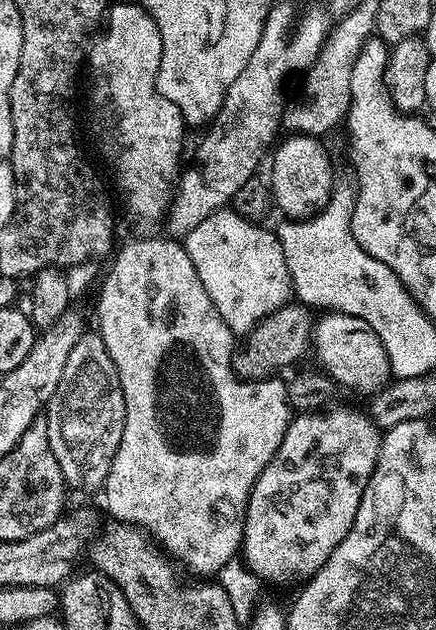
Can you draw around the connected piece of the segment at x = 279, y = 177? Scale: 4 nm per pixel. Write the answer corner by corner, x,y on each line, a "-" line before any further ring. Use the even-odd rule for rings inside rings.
287,136
274,147
271,162
270,193
273,202
284,210
291,220
307,220
314,210
319,210
331,194
331,166
327,154
319,147
320,139
315,136
-
275,154
275,159
274,158

